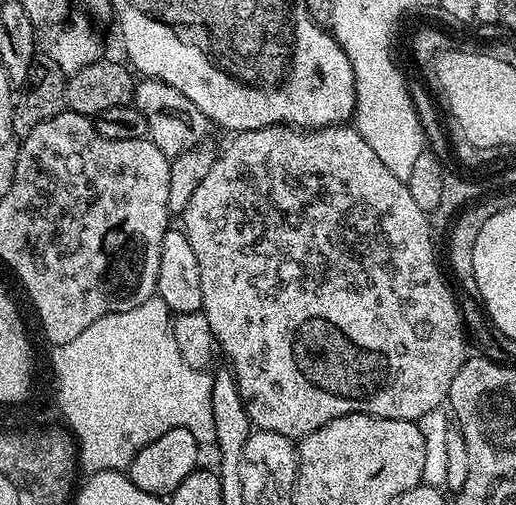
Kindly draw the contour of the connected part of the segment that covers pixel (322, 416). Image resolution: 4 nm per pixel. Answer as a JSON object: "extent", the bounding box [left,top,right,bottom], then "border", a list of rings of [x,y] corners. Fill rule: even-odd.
{"extent":[184,124,468,440],"border":[[[339,124],[339,125],[336,125],[336,126],[321,126],[321,128],[319,128],[319,130],[303,130],[303,129],[301,129],[301,128],[295,128],[295,127],[293,127],[293,126],[283,126],[283,125],[280,125],[280,126],[265,126],[265,127],[264,127],[264,128],[262,128],[262,129],[260,129],[260,130],[244,130],[244,131],[241,131],[241,132],[238,132],[238,133],[235,133],[235,134],[234,134],[234,135],[233,135],[233,137],[231,137],[231,138],[234,138],[234,139],[232,139],[232,140],[231,140],[231,142],[230,142],[230,147],[228,147],[228,148],[227,148],[227,150],[226,150],[226,151],[224,151],[224,152],[223,152],[223,154],[222,154],[222,155],[221,155],[221,154],[220,154],[220,153],[219,153],[219,154],[218,154],[218,155],[217,155],[217,157],[215,157],[215,159],[214,159],[214,163],[213,163],[213,164],[212,164],[212,168],[211,168],[211,171],[210,171],[210,172],[208,172],[208,176],[206,176],[206,177],[204,177],[204,180],[202,180],[202,181],[201,181],[201,182],[200,182],[200,184],[199,184],[199,187],[198,187],[198,188],[196,188],[196,192],[194,192],[194,194],[192,194],[192,198],[191,198],[191,200],[190,200],[190,202],[188,202],[188,206],[187,206],[187,208],[186,208],[186,210],[185,210],[185,213],[184,213],[184,220],[186,220],[186,226],[185,226],[185,225],[184,225],[184,232],[185,232],[185,233],[186,233],[186,234],[187,234],[187,235],[188,235],[188,237],[189,237],[189,238],[190,238],[190,243],[191,243],[191,244],[192,244],[192,252],[196,252],[196,260],[200,260],[200,282],[201,282],[201,288],[202,288],[202,309],[201,309],[201,313],[203,313],[203,314],[205,314],[205,315],[206,315],[206,319],[207,319],[207,320],[208,320],[208,324],[209,324],[209,325],[210,325],[210,332],[211,332],[211,334],[213,334],[213,335],[214,335],[214,341],[215,341],[215,343],[216,343],[216,346],[217,346],[217,349],[218,349],[218,350],[219,350],[219,351],[221,351],[221,353],[222,353],[222,350],[223,350],[223,352],[224,352],[224,353],[226,353],[226,358],[227,358],[227,360],[228,360],[228,361],[230,361],[230,362],[227,362],[227,363],[228,363],[228,366],[229,366],[229,369],[231,369],[231,370],[233,370],[233,371],[234,371],[234,379],[235,379],[235,380],[237,380],[237,382],[238,382],[238,391],[239,391],[239,392],[240,392],[240,394],[241,394],[241,396],[242,396],[242,399],[243,399],[243,400],[244,400],[244,402],[245,402],[245,404],[246,404],[246,411],[247,411],[247,412],[248,412],[248,414],[249,414],[249,416],[250,416],[250,420],[251,420],[251,423],[253,423],[253,425],[254,425],[254,426],[255,426],[255,427],[257,427],[257,429],[260,429],[260,430],[267,430],[267,431],[268,431],[268,432],[280,432],[280,436],[288,436],[288,437],[289,437],[289,438],[292,438],[292,439],[295,439],[295,440],[301,440],[301,439],[304,439],[304,438],[306,438],[306,437],[307,437],[307,436],[308,436],[308,435],[310,435],[310,434],[311,434],[311,433],[312,433],[312,432],[316,432],[316,431],[317,431],[317,430],[319,430],[319,429],[320,429],[320,428],[324,428],[324,424],[328,424],[328,423],[329,423],[329,422],[331,422],[331,421],[332,421],[332,420],[336,420],[336,419],[337,419],[337,418],[339,418],[339,417],[340,417],[340,416],[348,416],[348,415],[349,415],[349,414],[371,414],[371,415],[372,415],[372,416],[376,416],[376,417],[377,417],[377,418],[405,418],[405,419],[407,419],[407,420],[417,420],[417,419],[419,419],[419,418],[422,418],[422,417],[423,417],[423,416],[425,416],[425,414],[427,414],[427,413],[428,413],[428,412],[432,412],[432,411],[433,411],[433,410],[437,410],[437,409],[439,409],[439,407],[441,407],[441,406],[442,406],[442,405],[443,405],[443,403],[445,403],[445,402],[446,402],[446,401],[447,401],[447,399],[449,399],[449,396],[450,396],[450,389],[451,389],[451,388],[452,388],[452,380],[456,380],[456,372],[460,372],[460,368],[461,368],[461,367],[462,367],[462,366],[463,366],[463,364],[465,364],[465,363],[466,363],[466,360],[467,360],[467,357],[468,357],[468,351],[466,351],[466,344],[467,344],[467,345],[468,345],[468,335],[467,335],[467,329],[466,329],[466,327],[465,327],[465,325],[464,325],[464,323],[463,323],[463,317],[462,317],[462,312],[461,312],[461,309],[460,309],[460,302],[459,302],[459,299],[458,299],[458,298],[456,298],[456,299],[454,299],[454,294],[453,294],[453,292],[452,292],[452,291],[450,291],[450,286],[449,286],[449,284],[448,284],[448,283],[446,283],[446,278],[445,278],[445,276],[444,276],[444,275],[442,275],[442,270],[441,270],[441,268],[440,268],[440,267],[438,267],[438,258],[437,258],[437,256],[436,256],[436,255],[434,255],[434,238],[433,238],[433,236],[434,236],[434,237],[435,237],[435,235],[434,235],[434,234],[433,234],[433,233],[432,233],[432,227],[431,227],[431,219],[430,219],[430,218],[429,218],[429,217],[428,217],[428,216],[427,216],[427,214],[426,214],[426,213],[424,213],[424,211],[423,211],[423,210],[422,210],[422,209],[421,209],[421,208],[420,208],[420,207],[419,207],[419,206],[418,206],[418,205],[417,205],[417,204],[416,204],[416,200],[412,200],[412,192],[408,192],[408,188],[407,188],[407,187],[406,187],[406,184],[405,184],[405,181],[403,181],[403,179],[401,179],[401,178],[397,178],[397,177],[396,177],[396,176],[392,176],[392,172],[388,172],[388,168],[384,168],[384,164],[383,164],[383,162],[382,162],[382,161],[380,161],[380,156],[376,156],[376,152],[372,152],[372,148],[368,148],[368,144],[367,144],[367,143],[366,143],[366,142],[365,142],[365,140],[363,140],[363,138],[362,138],[362,137],[360,137],[360,135],[359,135],[359,134],[358,134],[358,131],[357,131],[357,130],[355,130],[355,129],[354,129],[354,127],[353,127],[353,125],[350,125],[350,124]],[[354,178],[366,178],[366,183],[364,183],[364,184],[363,184],[363,186],[362,186],[362,198],[349,198],[349,196],[348,196],[348,195],[346,195],[346,194],[350,194],[350,193],[352,193],[352,192],[353,192],[353,190],[354,190],[354,186],[353,186],[353,182],[354,182]]]}

